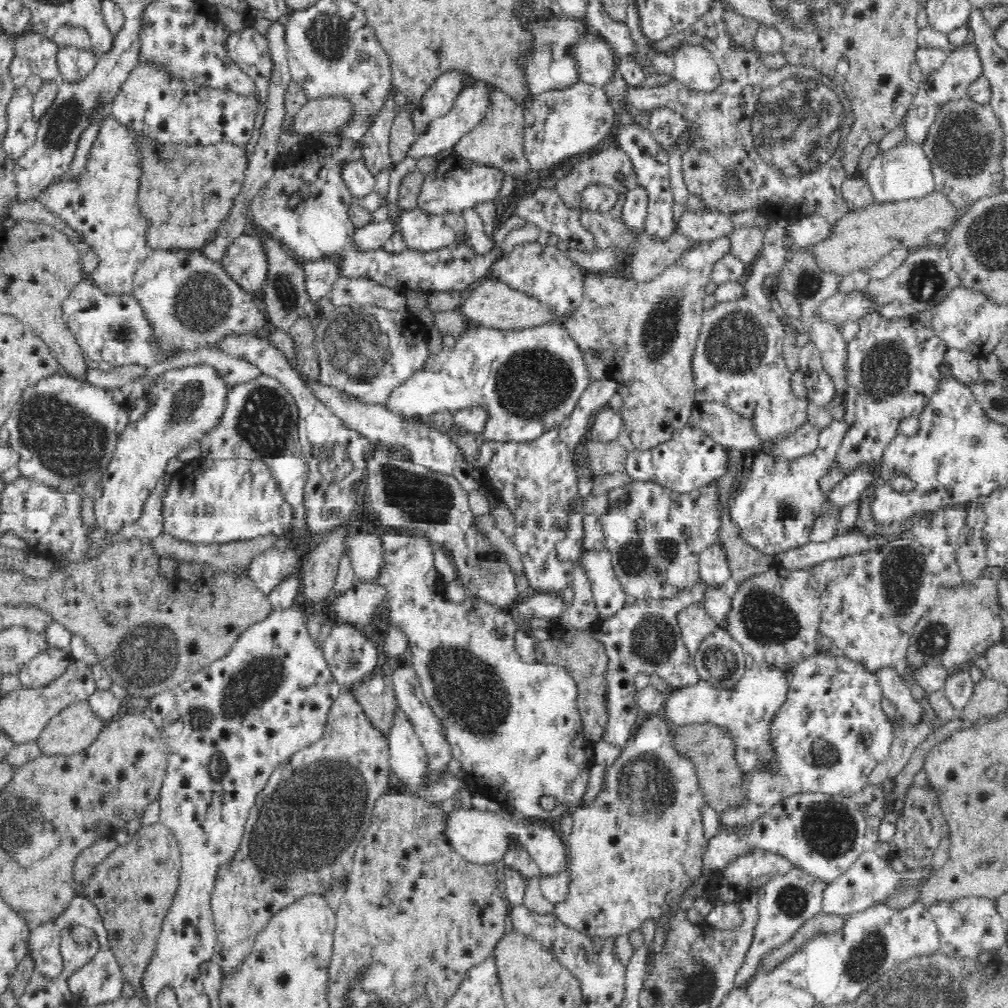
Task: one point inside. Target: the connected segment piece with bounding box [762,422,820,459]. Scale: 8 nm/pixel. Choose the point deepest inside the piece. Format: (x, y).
(804, 442)

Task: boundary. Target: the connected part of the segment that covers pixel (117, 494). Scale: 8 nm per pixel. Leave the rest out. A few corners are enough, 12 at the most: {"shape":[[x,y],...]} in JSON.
{"shape":[[207,364],[160,375],[148,414],[116,443],[92,497],[114,533],[192,437],[217,423],[225,384]]}

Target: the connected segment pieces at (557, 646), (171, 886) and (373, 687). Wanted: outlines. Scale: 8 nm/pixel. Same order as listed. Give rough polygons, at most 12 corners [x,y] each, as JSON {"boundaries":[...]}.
{"boundaries":[[[553,620],[533,644],[536,665],[576,681],[584,733],[610,722],[608,651],[596,625]],[[138,828],[80,894],[140,992],[179,888],[172,829]],[[366,677],[350,688],[372,723],[388,733],[398,708],[392,682]]]}

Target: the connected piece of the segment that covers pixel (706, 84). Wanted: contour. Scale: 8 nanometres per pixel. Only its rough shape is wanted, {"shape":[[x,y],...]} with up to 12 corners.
{"shape":[[684,43],[671,54],[686,89],[718,91],[723,77],[708,50]]}

